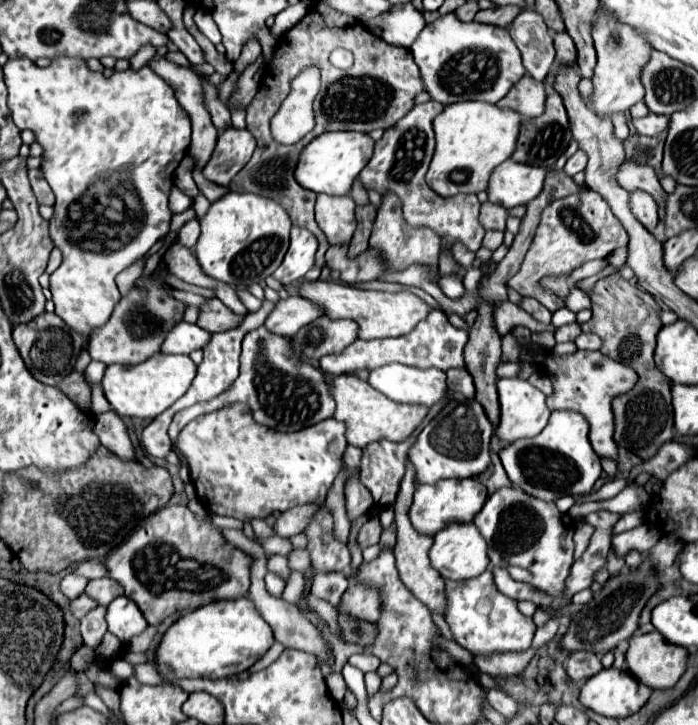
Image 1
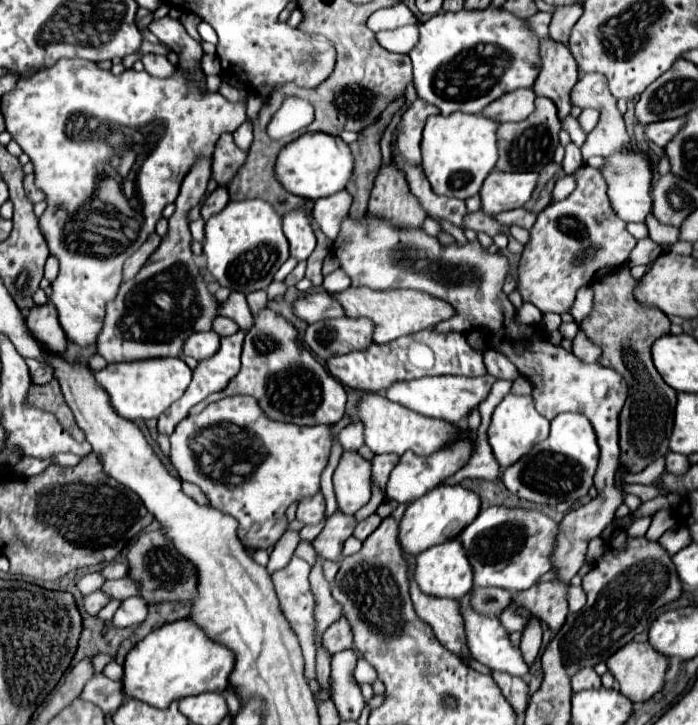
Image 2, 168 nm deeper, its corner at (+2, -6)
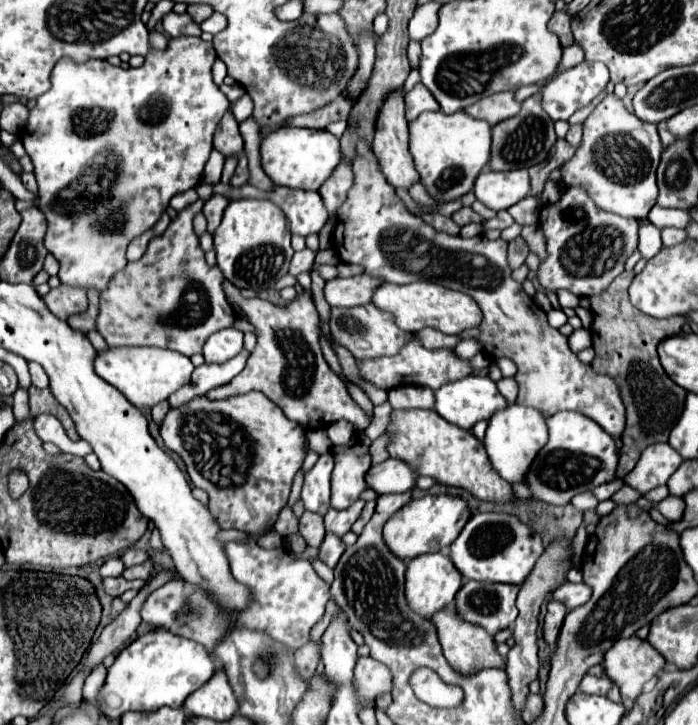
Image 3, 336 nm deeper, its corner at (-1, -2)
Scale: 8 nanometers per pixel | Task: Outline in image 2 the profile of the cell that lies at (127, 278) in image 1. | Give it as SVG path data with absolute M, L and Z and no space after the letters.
M153 233L127 261L125 261L125 269L123 269L123 279L129 281L137 275L137 271L145 265L145 261L149 259L149 255L153 253L153 249L157 249L161 243L161 237L157 233Z

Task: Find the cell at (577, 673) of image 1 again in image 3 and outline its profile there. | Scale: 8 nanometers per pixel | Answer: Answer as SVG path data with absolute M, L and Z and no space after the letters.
M586 673L584 679L582 679L582 683L580 683L580 691L592 693L592 695L606 695L608 689L610 689L610 685L612 685L612 681L606 675L594 677L594 675Z

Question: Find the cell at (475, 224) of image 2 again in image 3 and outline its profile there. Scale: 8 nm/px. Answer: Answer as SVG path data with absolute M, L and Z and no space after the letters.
M462 207L458 213L454 213L452 215L452 219L462 227L462 225L468 225L468 223L484 223L484 219L478 215L478 213L474 213L470 207Z

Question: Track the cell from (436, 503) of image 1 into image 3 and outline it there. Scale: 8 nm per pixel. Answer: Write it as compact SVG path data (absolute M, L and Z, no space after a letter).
M424 495L420 499L412 499L408 505L404 505L396 515L388 519L384 525L384 541L392 549L394 555L400 559L412 559L424 553L436 553L444 551L452 545L452 541L460 535L464 523L470 519L470 507L466 499L458 495Z

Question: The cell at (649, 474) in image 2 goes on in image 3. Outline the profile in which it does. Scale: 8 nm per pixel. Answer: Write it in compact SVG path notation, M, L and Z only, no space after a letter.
M560 411L548 417L548 429L550 439L532 461L524 479L534 499L550 505L566 505L574 495L616 479L618 455L614 439L590 417L576 411Z

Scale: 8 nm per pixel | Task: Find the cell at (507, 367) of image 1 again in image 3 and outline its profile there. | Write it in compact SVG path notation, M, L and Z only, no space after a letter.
M468 375L464 379L458 379L458 381L452 381L452 383L446 383L438 389L434 389L434 409L440 417L444 417L446 421L458 425L458 427L466 427L466 429L472 429L474 423L482 421L482 419L490 419L494 411L506 407L506 399L500 395L496 383L490 379L490 377L480 377L480 375Z

